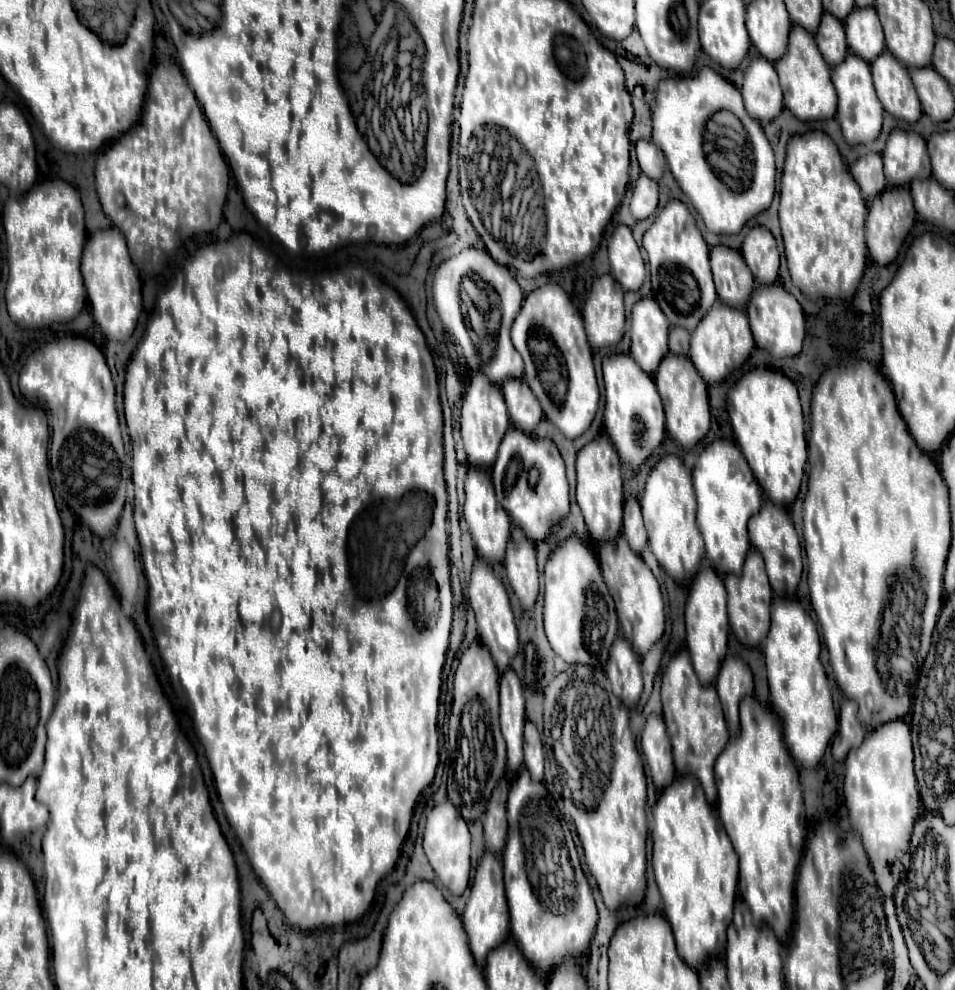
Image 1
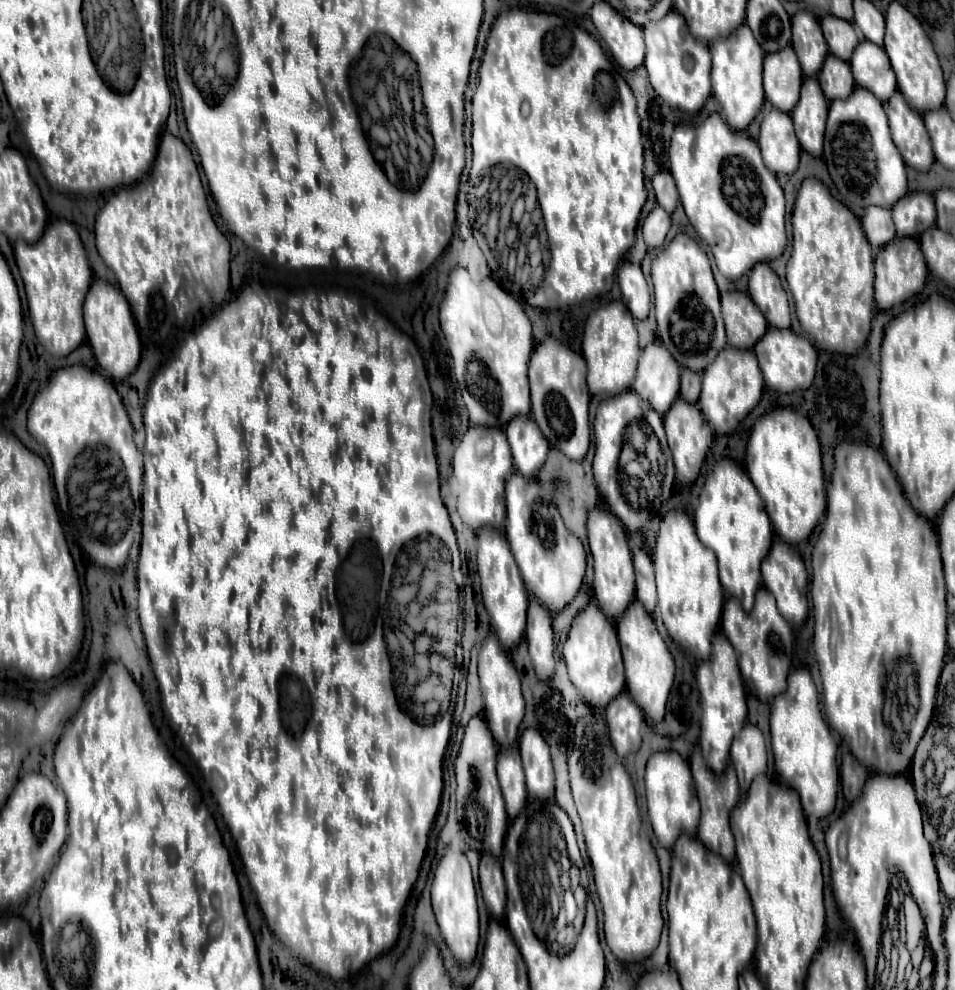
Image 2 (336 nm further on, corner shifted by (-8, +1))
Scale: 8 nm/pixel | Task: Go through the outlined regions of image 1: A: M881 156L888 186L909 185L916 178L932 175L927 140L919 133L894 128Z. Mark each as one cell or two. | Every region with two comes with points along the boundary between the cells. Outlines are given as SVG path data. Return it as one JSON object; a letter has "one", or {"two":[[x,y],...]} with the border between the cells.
{"A":"one"}

